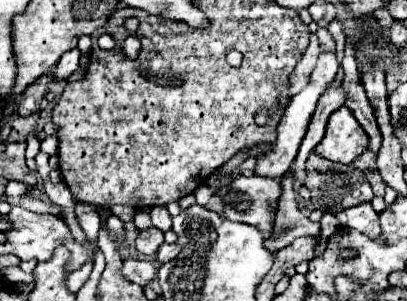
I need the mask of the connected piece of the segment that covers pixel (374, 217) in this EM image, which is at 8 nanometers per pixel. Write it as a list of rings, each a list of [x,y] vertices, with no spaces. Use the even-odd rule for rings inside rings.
[[[358,204],[354,208],[342,210],[336,214],[340,220],[340,226],[344,228],[354,228],[366,236],[374,236],[374,240],[378,240],[380,236],[380,224],[378,224],[378,214],[374,212],[372,204]]]

